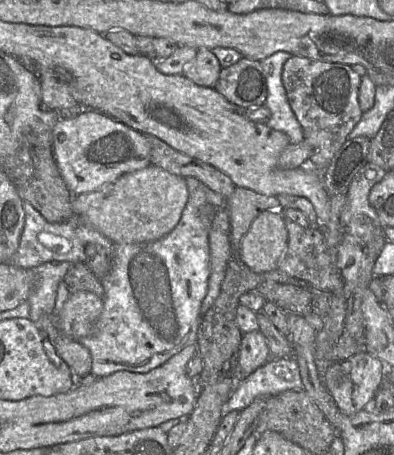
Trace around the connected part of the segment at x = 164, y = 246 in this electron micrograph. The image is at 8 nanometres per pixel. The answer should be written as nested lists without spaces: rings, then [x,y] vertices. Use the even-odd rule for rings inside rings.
[[[194,177],[185,178],[188,201],[176,227],[164,237],[145,243],[112,242],[112,267],[101,280],[105,295],[101,314],[92,326],[91,332],[78,341],[90,352],[91,373],[98,378],[117,371],[147,373],[162,366],[184,347],[197,342],[197,332],[202,315],[200,308],[208,291],[211,275],[211,252],[209,230],[217,207],[212,207],[206,197],[204,185]]]

